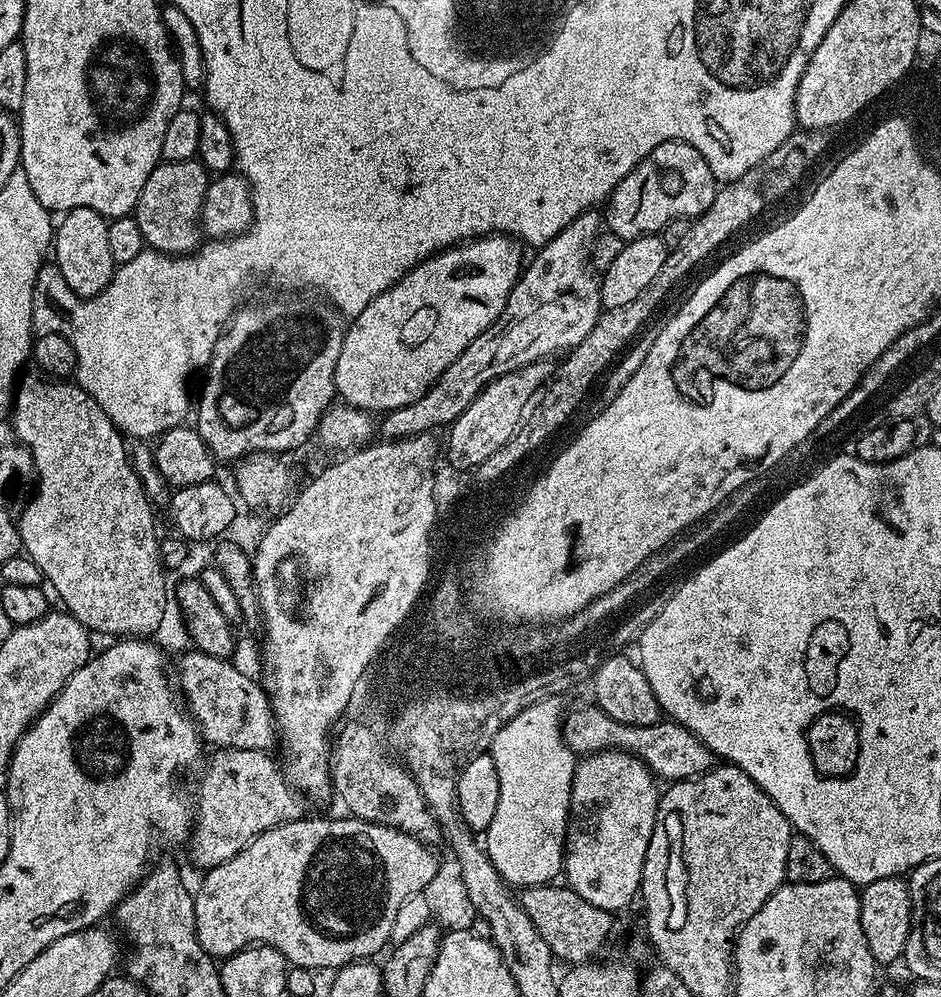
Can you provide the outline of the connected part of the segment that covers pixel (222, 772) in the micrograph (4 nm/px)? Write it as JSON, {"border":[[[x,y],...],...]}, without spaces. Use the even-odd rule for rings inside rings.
{"border":[[[222,748],[213,751],[213,756],[209,758],[208,765],[204,768],[204,773],[200,776],[200,785],[196,788],[196,808],[194,804],[194,819],[190,824],[190,839],[187,841],[188,852],[192,855],[194,863],[200,867],[200,870],[207,870],[218,866],[222,862],[226,862],[230,858],[234,858],[234,854],[238,854],[255,836],[261,836],[266,830],[270,830],[279,824],[290,823],[292,820],[301,819],[305,815],[304,804],[306,805],[305,797],[301,796],[295,788],[291,787],[284,778],[284,773],[281,767],[268,757],[267,751],[259,752],[258,750],[242,750],[241,748]]]}

